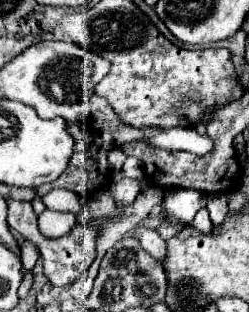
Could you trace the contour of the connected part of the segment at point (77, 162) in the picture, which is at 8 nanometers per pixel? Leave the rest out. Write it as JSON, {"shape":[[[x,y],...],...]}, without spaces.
{"shape":[[[76,151],[70,159],[70,165],[66,171],[52,183],[46,183],[38,187],[38,195],[46,195],[52,189],[68,189],[74,191],[76,195],[88,195],[88,157],[82,151]]]}

